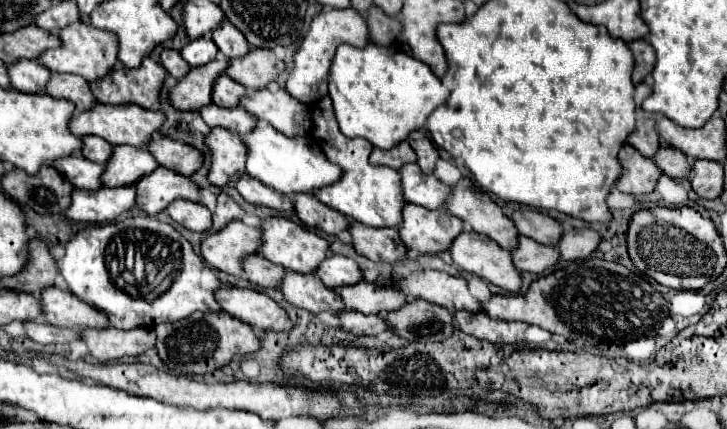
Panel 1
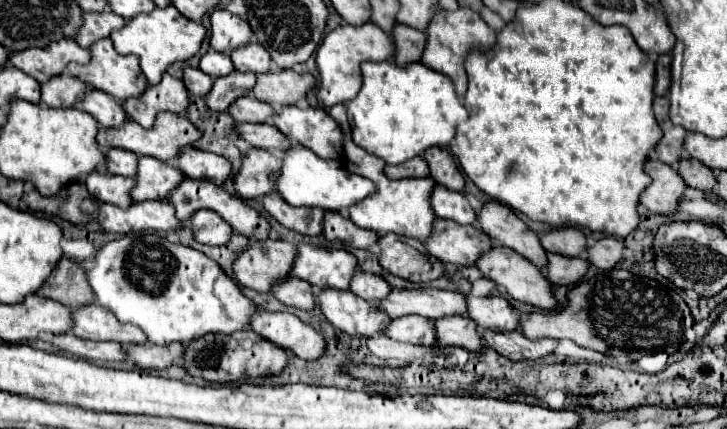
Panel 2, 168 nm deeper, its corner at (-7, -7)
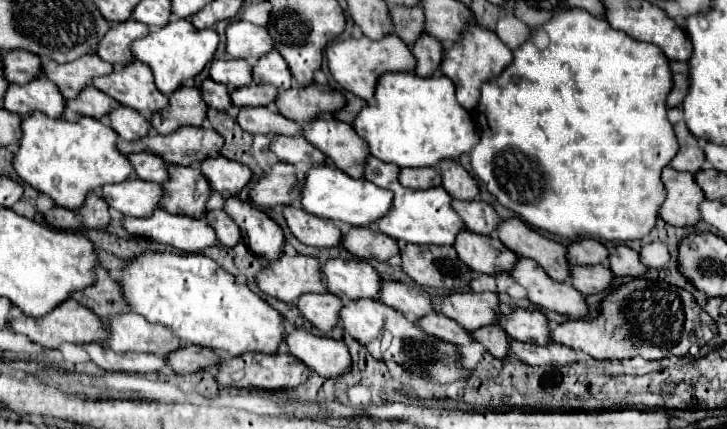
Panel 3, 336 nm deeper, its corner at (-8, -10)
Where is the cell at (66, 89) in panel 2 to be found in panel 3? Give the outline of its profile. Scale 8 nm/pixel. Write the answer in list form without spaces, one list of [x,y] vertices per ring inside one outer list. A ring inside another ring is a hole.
[[[89,86],[75,100],[67,100],[65,118],[69,122],[77,122],[81,116],[91,116],[91,118],[97,118],[99,120],[99,118],[107,116],[111,110],[115,110],[119,106],[121,104],[117,100],[109,98],[107,94],[103,94],[95,86]]]

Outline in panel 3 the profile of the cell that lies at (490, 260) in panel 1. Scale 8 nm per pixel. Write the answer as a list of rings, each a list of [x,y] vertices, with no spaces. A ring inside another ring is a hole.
[[[519,258],[511,276],[529,292],[529,300],[543,308],[573,318],[589,314],[585,296],[579,294],[571,282],[557,282],[545,274],[545,270],[529,258]]]

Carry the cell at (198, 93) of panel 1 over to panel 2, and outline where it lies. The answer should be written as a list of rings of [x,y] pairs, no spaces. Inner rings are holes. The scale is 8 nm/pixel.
[[[232,71],[230,75],[216,77],[212,83],[212,89],[204,95],[204,103],[210,111],[226,111],[236,97],[252,93],[254,83],[256,83],[254,73]]]

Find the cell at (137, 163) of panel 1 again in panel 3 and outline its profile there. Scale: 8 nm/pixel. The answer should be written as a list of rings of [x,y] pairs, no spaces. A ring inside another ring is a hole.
[[[169,166],[169,180],[163,184],[163,208],[171,214],[187,214],[205,218],[207,200],[211,198],[211,184],[199,168]]]

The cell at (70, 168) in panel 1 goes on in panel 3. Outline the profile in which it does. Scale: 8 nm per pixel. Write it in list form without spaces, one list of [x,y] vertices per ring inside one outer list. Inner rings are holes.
[[[139,178],[125,180],[121,184],[107,184],[101,188],[101,196],[107,200],[111,208],[121,212],[123,216],[145,218],[153,214],[153,210],[161,208],[163,186],[155,182],[145,182]]]

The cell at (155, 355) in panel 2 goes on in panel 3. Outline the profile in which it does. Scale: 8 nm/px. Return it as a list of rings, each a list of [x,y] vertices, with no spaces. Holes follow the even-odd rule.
[[[185,344],[177,352],[169,354],[167,358],[169,358],[169,366],[177,374],[193,374],[193,372],[205,370],[209,366],[215,366],[223,360],[215,350],[203,348],[203,346],[193,346],[193,344]]]

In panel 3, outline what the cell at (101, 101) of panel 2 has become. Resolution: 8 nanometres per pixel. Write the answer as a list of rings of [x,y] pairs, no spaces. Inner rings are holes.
[[[119,106],[117,110],[113,110],[109,114],[109,124],[127,142],[141,140],[141,138],[149,136],[149,132],[151,132],[149,118],[127,106]]]

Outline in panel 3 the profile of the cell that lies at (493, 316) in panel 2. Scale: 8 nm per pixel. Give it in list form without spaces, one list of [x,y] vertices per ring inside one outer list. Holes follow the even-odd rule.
[[[509,310],[497,320],[503,322],[505,332],[519,342],[531,342],[539,346],[553,344],[549,320],[541,310]]]

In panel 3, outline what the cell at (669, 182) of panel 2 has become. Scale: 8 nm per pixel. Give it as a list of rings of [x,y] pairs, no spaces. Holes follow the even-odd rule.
[[[667,166],[661,178],[667,188],[667,198],[661,204],[659,216],[673,226],[695,226],[701,222],[699,204],[705,200],[705,192],[699,188],[693,174]]]

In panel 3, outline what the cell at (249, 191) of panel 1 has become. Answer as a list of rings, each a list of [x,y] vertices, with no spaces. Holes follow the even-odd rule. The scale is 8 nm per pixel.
[[[287,206],[283,214],[291,232],[307,246],[333,248],[333,246],[339,246],[343,240],[343,232],[337,224],[333,224],[331,220],[313,216],[299,206]]]

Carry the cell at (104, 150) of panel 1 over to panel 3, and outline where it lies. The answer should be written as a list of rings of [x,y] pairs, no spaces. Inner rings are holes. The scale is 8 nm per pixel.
[[[137,152],[137,154],[129,154],[129,162],[133,164],[137,178],[141,178],[141,180],[159,182],[159,184],[169,180],[167,162],[161,156],[153,156],[153,154],[147,154],[147,152]]]

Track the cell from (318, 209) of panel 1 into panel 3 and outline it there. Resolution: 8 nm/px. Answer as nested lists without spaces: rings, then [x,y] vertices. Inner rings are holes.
[[[349,228],[343,234],[343,246],[361,260],[387,262],[391,256],[399,254],[399,242],[387,234],[373,232],[371,228]]]

